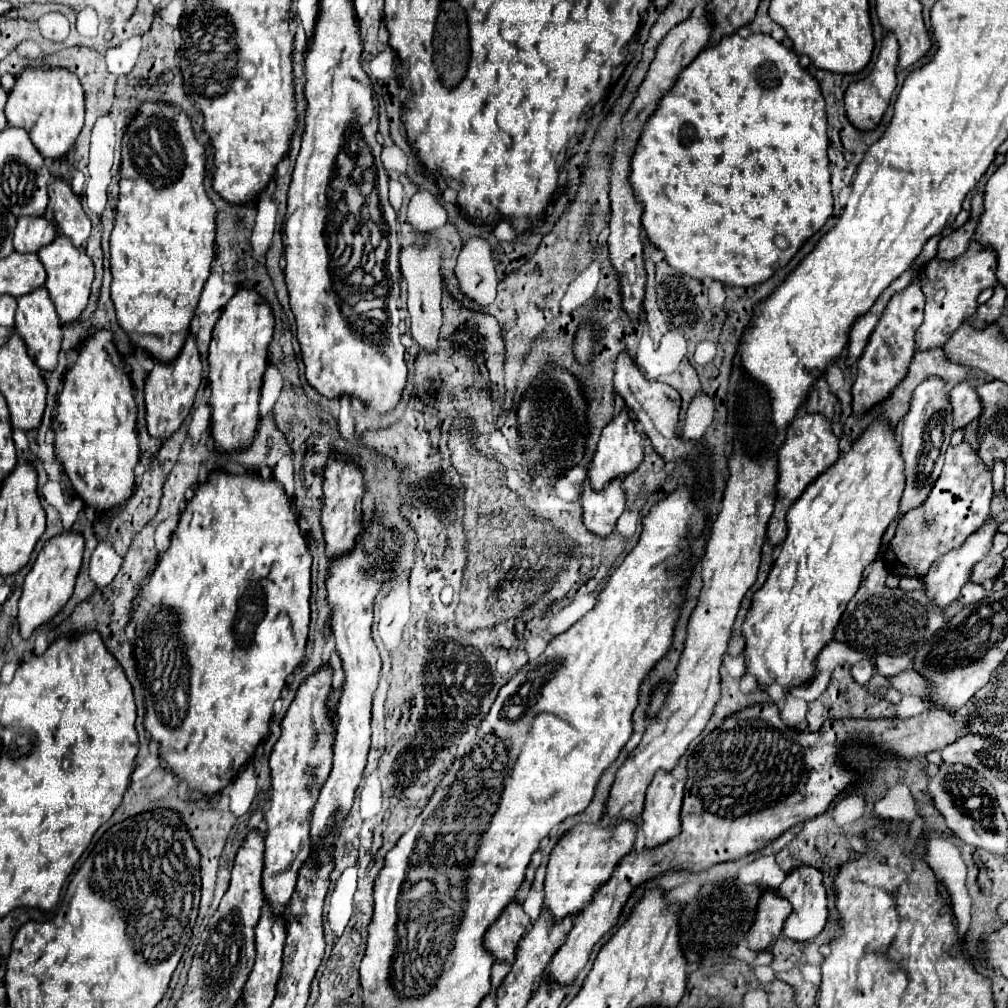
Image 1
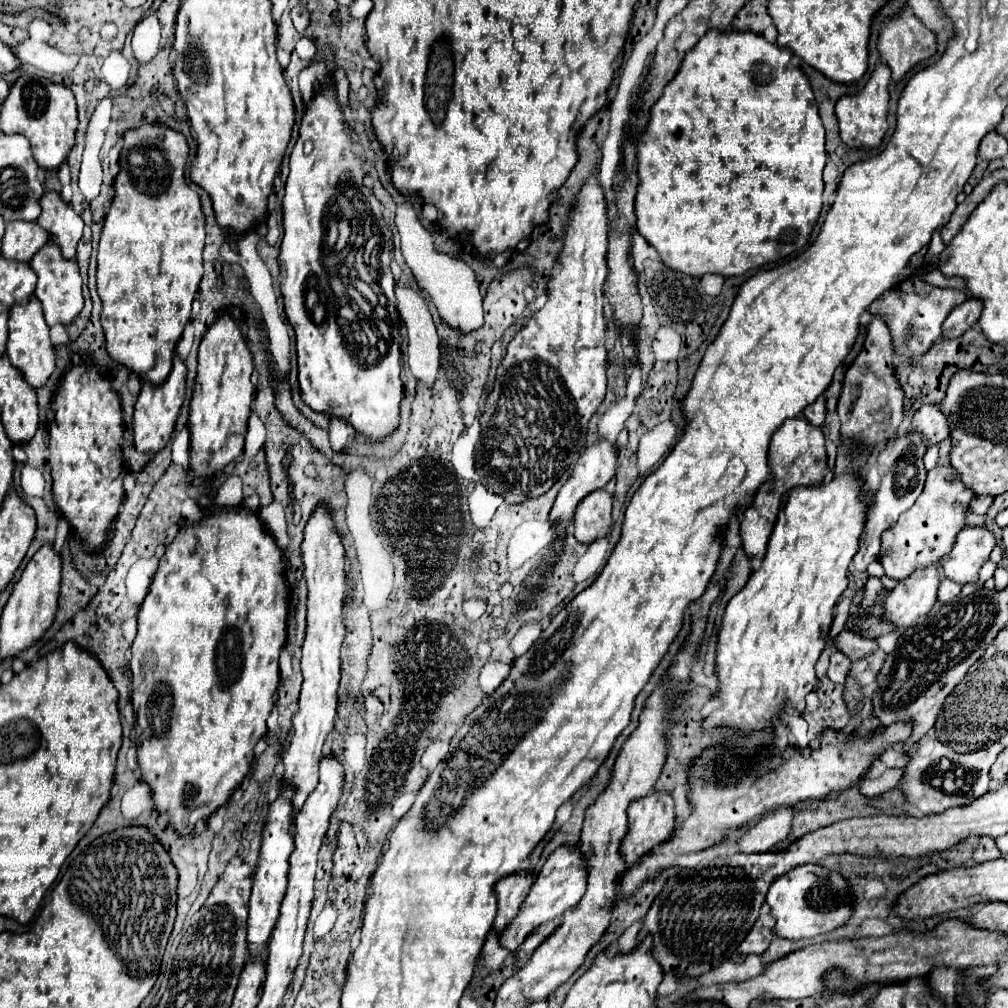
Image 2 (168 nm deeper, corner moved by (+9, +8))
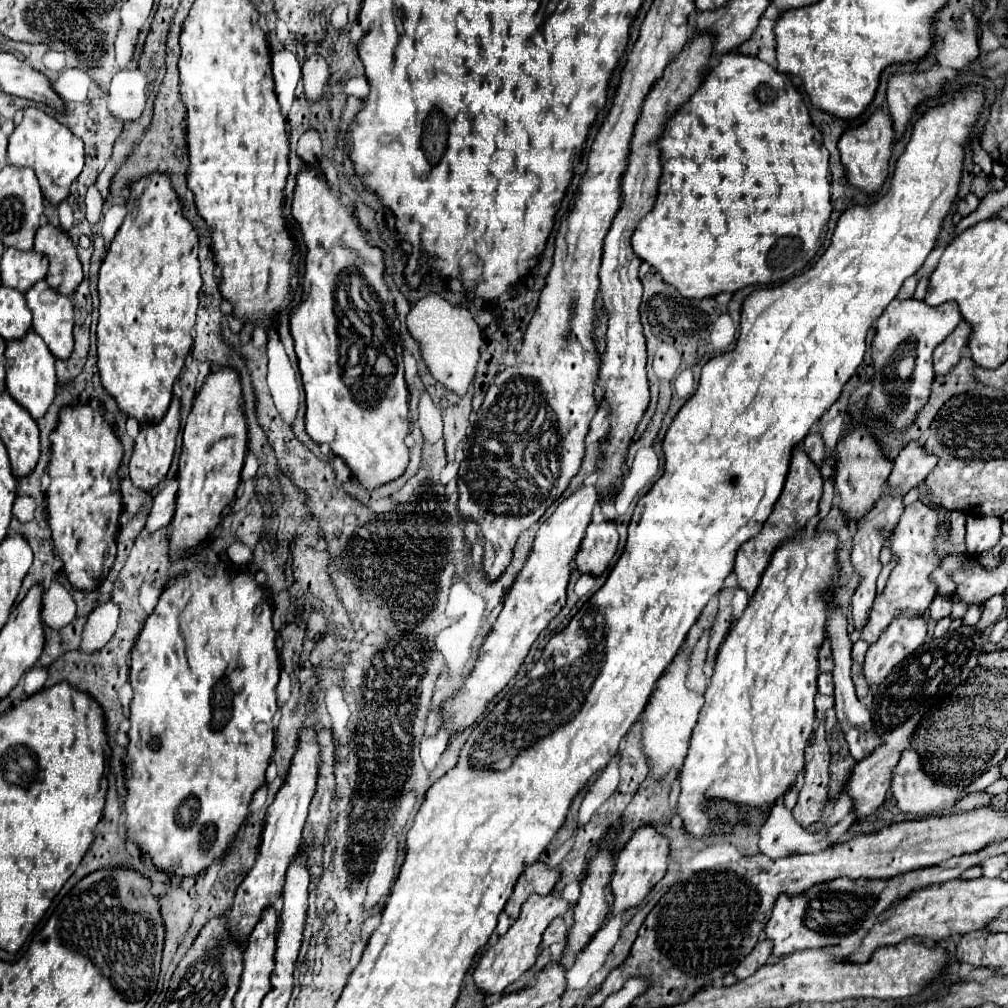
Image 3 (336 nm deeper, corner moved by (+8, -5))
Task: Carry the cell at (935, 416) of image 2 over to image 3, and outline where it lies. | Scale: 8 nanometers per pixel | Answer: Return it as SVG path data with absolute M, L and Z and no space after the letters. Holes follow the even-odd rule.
M910 443L896 457L886 485L890 489L902 489L906 495L912 487L920 485L926 479L926 475L936 467L936 461L938 459L934 455L928 455L922 445Z

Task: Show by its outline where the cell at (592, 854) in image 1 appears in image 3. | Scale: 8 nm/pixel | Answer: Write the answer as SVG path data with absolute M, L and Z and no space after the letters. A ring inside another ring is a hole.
M550 893L546 897L530 897L524 907L520 917L516 919L516 923L502 935L498 937L498 941L494 945L488 947L488 951L482 955L472 979L476 983L476 987L484 993L484 995L496 995L502 993L510 983L514 983L522 973L526 973L538 957L538 947L542 941L542 933L544 929L550 925L550 921L558 915L566 915L566 911L570 909L570 905L560 899L556 893Z

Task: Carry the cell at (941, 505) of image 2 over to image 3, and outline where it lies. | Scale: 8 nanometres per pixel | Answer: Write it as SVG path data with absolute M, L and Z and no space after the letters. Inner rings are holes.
M914 501L912 505L908 505L902 513L902 519L898 519L898 525L892 535L892 553L898 557L898 563L890 573L884 591L876 595L870 621L862 629L860 637L862 641L866 641L868 645L878 641L880 633L886 631L890 621L898 615L920 617L926 613L932 599L936 597L936 585L928 579L930 573L940 565L940 559L934 553L936 539L938 539L938 511L922 501Z

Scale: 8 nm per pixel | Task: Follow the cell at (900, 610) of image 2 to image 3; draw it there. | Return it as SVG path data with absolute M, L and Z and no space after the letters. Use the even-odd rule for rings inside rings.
M896 617L890 627L880 635L878 643L870 645L864 661L864 675L868 687L880 685L908 655L912 655L926 637L924 617Z

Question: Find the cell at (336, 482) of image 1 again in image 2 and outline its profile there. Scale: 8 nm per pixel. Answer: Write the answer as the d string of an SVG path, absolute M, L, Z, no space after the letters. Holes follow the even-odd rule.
M317 508L305 526L305 540L301 544L305 562L305 580L309 586L307 600L307 636L303 642L303 688L299 696L299 712L293 716L293 736L283 754L285 774L283 780L297 786L293 798L295 812L303 806L309 792L317 786L317 764L323 756L323 744L335 728L337 716L337 686L339 686L339 648L345 640L343 626L343 596L345 596L345 550L341 536L333 532L333 520L325 508Z

